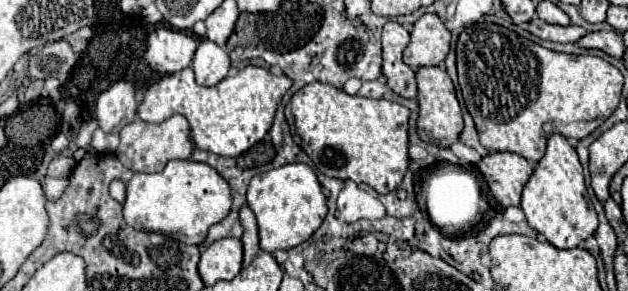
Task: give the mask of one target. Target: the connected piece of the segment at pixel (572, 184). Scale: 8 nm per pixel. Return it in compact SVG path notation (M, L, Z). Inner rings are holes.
M563 135L549 137L547 153L537 163L529 183L523 189L521 209L527 223L557 249L575 249L597 231L599 221L585 187L579 155Z

